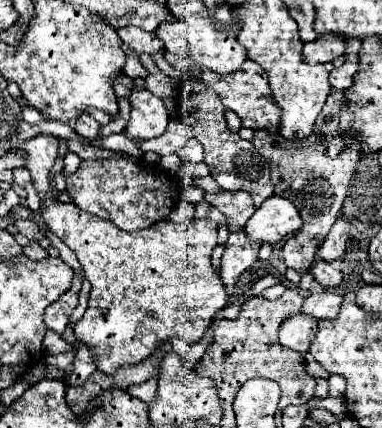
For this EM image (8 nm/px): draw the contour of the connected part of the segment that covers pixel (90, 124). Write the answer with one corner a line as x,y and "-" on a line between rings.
81,113
81,115
75,119
73,129
75,129
77,135
81,135
81,137
85,137
85,139
95,139
97,133
99,133
99,129
101,129
101,125
99,125
91,115

